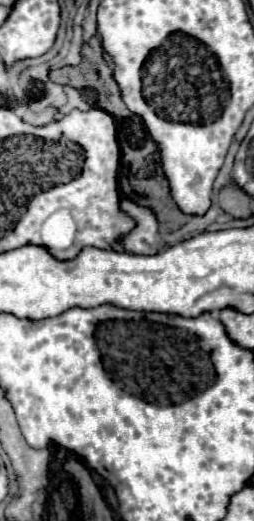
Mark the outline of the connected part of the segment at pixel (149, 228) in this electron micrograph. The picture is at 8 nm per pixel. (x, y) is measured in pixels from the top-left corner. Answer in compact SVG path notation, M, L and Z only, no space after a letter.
M129 198L121 200L121 210L125 210L129 216L137 220L137 226L127 236L121 238L121 246L133 254L157 254L159 222L155 214L145 206L137 206L135 202L129 202Z

